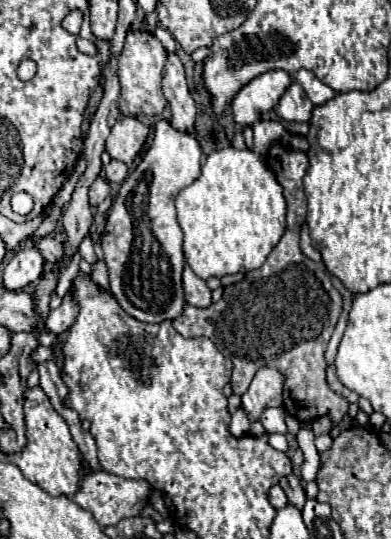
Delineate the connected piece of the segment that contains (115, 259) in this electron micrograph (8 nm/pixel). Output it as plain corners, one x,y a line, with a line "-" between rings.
169,120
155,124
155,136
137,168
121,184
113,202
101,248
109,268
111,292
119,306
141,322
159,324
183,312
183,232
175,218
175,196
201,174
201,146
191,132
181,132

